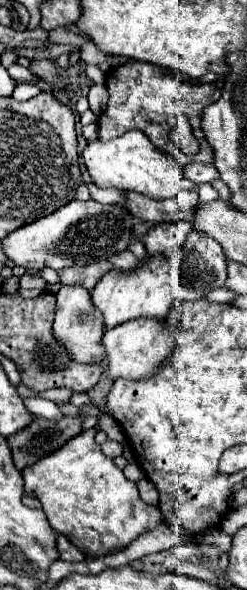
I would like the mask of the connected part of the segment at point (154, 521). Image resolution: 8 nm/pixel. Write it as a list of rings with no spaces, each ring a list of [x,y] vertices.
[[[95,429],[83,431],[59,451],[27,467],[23,481],[25,491],[33,491],[41,501],[49,525],[63,533],[87,559],[115,553],[163,523],[159,507],[141,501],[137,483],[129,481],[113,459],[101,451],[95,441]]]

